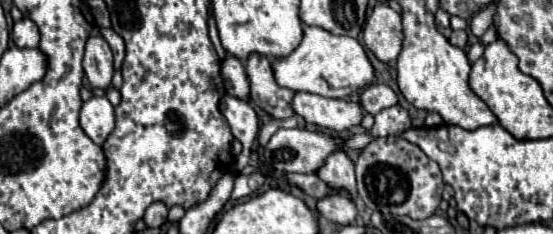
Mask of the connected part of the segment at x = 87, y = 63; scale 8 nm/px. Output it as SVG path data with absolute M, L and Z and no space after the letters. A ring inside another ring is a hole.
M91 36L87 40L83 70L93 88L109 88L113 78L113 52L103 36Z

